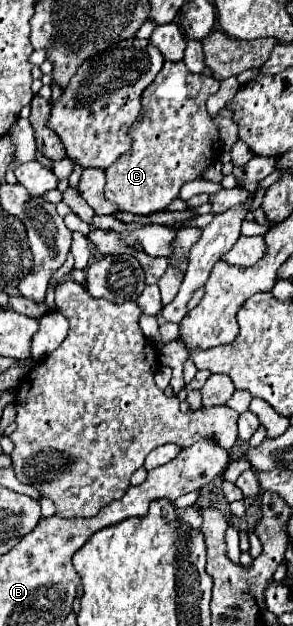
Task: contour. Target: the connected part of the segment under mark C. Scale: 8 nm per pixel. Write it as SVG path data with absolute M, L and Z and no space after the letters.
M165 61L163 69L159 71L159 77L147 87L147 93L143 93L143 113L139 121L135 121L135 129L131 129L133 147L131 153L125 153L119 157L111 169L107 169L107 185L105 193L109 201L115 201L121 211L149 215L155 211L163 211L179 193L179 189L187 181L195 181L213 161L221 157L221 141L219 141L219 129L211 121L205 101L209 95L217 93L219 81L213 77L207 77L203 73L191 73L183 61Z

